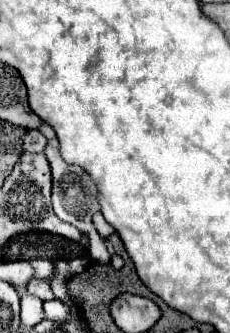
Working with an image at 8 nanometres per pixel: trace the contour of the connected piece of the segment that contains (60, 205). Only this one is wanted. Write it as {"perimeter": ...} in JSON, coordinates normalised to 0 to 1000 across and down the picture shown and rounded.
{"perimeter":[[[222,417],[196,441],[196,465],[222,489],[222,526],[230,526],[230,586],[222,586],[222,610],[230,610],[230,634],[248,640],[248,652],[265,652],[283,670],[326,676],[343,694],[361,694],[387,718],[387,772],[404,784],[430,790],[474,790],[483,766],[465,760],[465,742],[448,730],[448,712],[422,700],[413,676],[404,676],[404,646],[430,634],[430,604],[422,604],[422,562],[413,544],[335,495],[300,495],[274,483],[265,459],[257,459],[257,423]]]}

